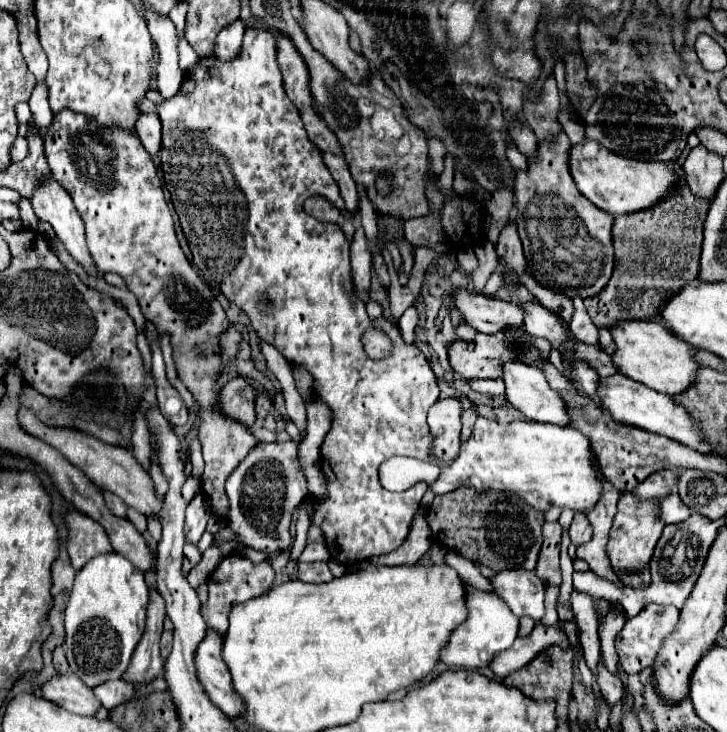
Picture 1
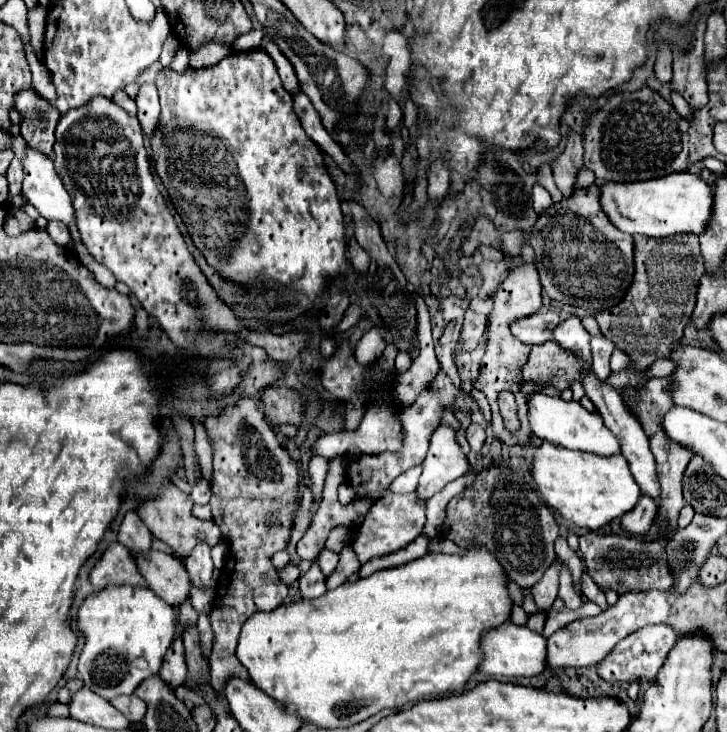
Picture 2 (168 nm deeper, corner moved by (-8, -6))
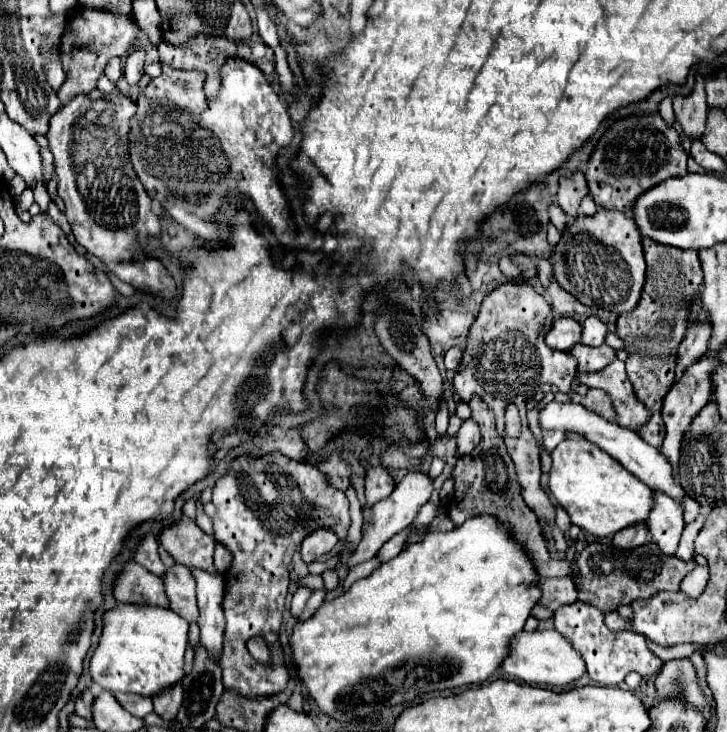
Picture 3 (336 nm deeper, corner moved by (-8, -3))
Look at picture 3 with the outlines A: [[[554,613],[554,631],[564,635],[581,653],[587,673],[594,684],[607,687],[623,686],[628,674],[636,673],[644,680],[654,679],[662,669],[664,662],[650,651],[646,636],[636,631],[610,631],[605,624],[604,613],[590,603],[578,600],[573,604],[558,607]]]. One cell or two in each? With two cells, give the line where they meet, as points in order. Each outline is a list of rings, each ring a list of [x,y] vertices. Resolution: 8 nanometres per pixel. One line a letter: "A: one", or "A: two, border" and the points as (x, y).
A: one

